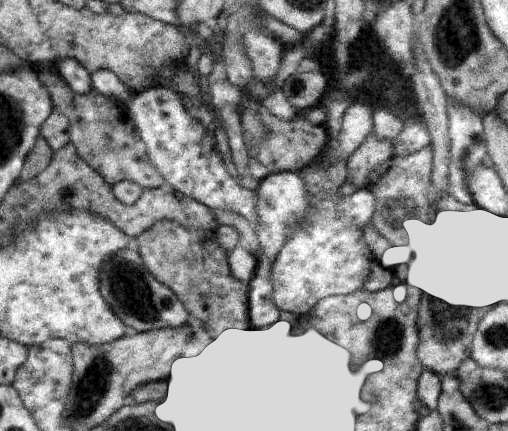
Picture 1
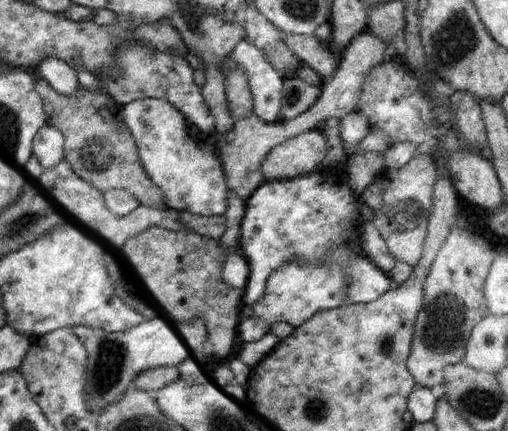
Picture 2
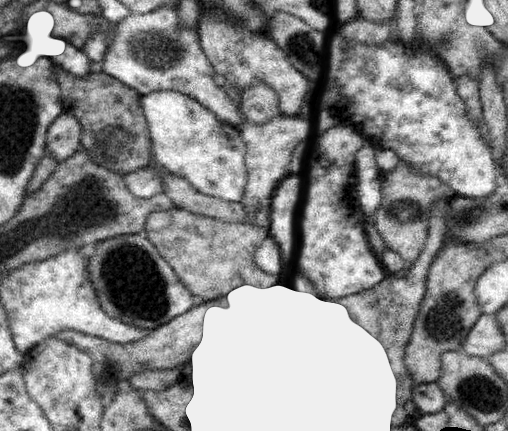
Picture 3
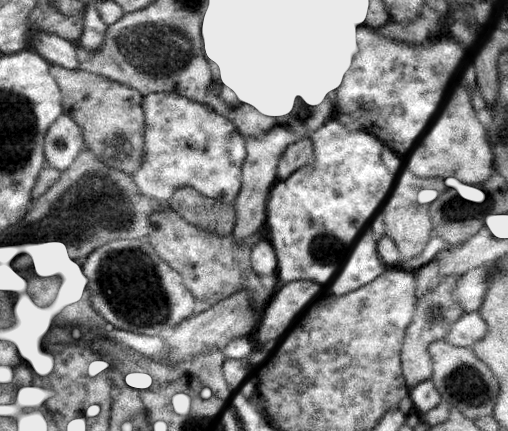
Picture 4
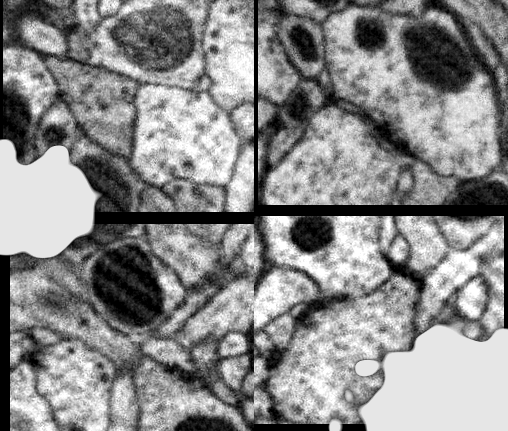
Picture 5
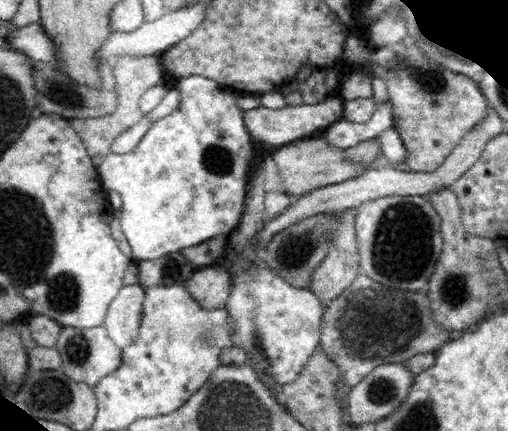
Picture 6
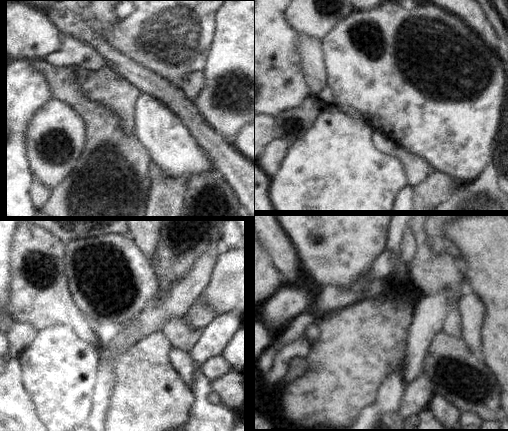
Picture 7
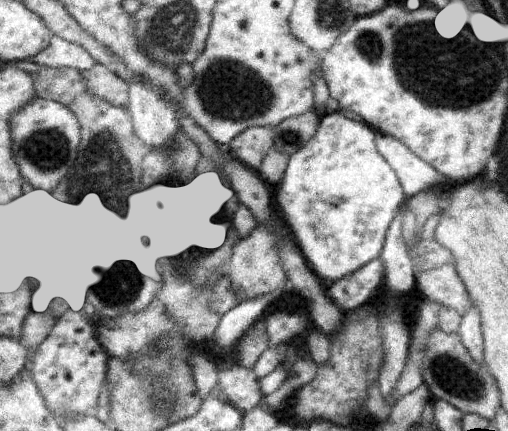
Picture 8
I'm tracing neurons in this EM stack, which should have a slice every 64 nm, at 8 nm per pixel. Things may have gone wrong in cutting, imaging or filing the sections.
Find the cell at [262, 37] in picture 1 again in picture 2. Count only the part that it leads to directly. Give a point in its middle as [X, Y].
[266, 84]

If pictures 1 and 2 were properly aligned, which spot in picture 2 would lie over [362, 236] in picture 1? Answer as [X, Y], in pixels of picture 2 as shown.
[356, 242]

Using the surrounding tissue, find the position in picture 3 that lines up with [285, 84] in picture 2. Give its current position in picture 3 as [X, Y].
[308, 79]

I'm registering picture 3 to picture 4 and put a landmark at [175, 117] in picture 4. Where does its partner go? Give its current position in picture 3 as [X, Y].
[175, 113]

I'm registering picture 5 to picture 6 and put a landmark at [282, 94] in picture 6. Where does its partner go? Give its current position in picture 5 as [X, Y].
[295, 324]

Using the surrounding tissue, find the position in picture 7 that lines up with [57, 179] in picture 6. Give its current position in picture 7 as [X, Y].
[438, 129]

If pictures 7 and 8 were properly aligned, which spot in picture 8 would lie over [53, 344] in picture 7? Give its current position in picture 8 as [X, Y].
[63, 339]

